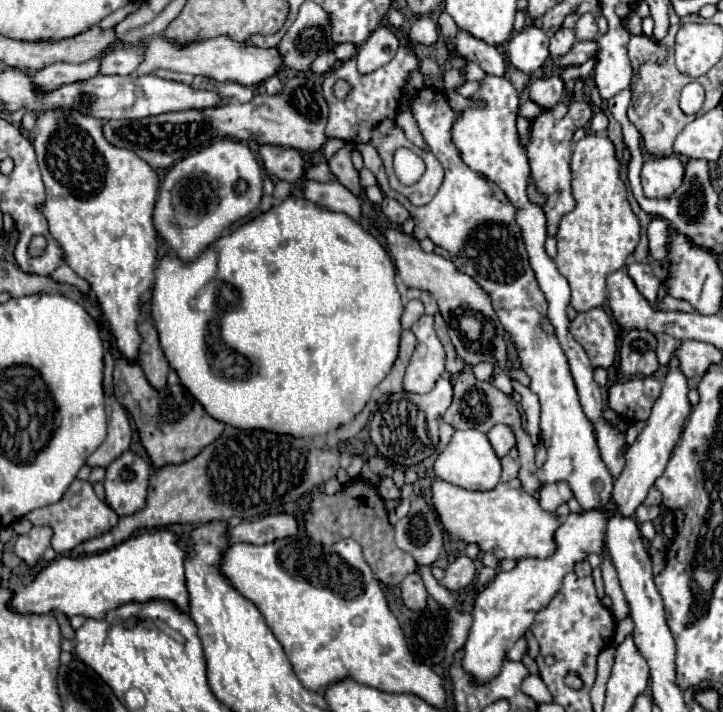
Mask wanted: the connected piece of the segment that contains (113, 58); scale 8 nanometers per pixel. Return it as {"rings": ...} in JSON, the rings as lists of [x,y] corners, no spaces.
{"rings":[[[137,44],[133,48],[127,50],[113,50],[109,52],[99,66],[99,74],[133,74],[139,66],[139,62],[143,60],[143,46]]]}

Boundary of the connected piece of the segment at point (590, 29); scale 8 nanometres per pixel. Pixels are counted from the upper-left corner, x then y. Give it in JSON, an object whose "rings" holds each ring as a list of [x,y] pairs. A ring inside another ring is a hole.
{"rings":[[[593,14],[579,16],[579,20],[575,24],[575,34],[577,34],[577,40],[595,40],[599,36],[595,16]]]}

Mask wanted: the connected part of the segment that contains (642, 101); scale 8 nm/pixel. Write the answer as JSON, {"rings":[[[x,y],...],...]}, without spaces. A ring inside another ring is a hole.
{"rings":[[[679,24],[671,26],[667,38],[661,44],[655,44],[653,38],[647,38],[643,34],[631,36],[631,40],[629,40],[629,58],[633,60],[633,84],[631,84],[633,98],[631,98],[627,116],[641,132],[647,152],[653,156],[659,156],[659,158],[673,154],[675,136],[689,122],[689,116],[683,114],[679,108],[679,92],[687,84],[687,76],[683,76],[683,74],[679,74],[679,70],[675,70],[673,38],[675,38],[677,30],[679,30]]]}

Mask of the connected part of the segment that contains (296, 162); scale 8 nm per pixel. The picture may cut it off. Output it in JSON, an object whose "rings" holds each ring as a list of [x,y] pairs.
{"rings":[[[261,144],[259,154],[263,158],[263,166],[269,176],[287,180],[291,184],[299,182],[303,178],[303,158],[295,148],[283,148],[283,146],[271,146]]]}

